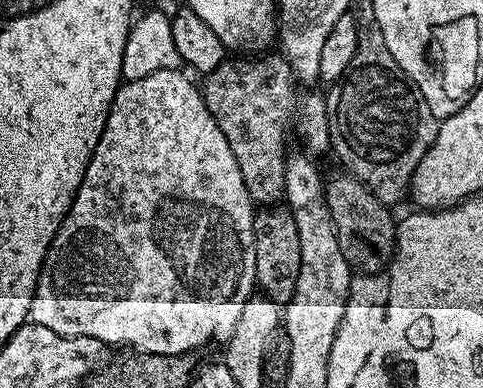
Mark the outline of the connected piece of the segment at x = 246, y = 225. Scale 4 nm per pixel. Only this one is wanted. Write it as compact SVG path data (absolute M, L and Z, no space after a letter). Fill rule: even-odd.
M182 68L166 69L165 71L153 71L153 75L145 75L145 79L137 79L120 84L119 90L115 93L115 98L111 104L111 110L107 116L107 125L103 128L101 139L97 143L97 147L91 156L89 167L83 176L81 187L77 191L77 195L73 199L71 209L67 212L67 217L61 223L61 227L55 236L55 243L48 251L47 257L43 261L43 270L39 272L39 282L35 288L33 295L33 303L31 304L30 320L41 327L49 327L49 331L57 331L57 335L62 337L92 337L93 339L101 339L104 346L111 345L131 345L130 347L136 353L156 353L157 355L181 355L182 353L194 353L202 350L202 345L207 345L211 340L225 343L233 335L233 327L237 327L237 319L241 316L241 307L245 307L245 303L256 292L257 282L255 280L255 215L256 210L253 208L253 202L249 191L245 187L245 179L241 179L241 167L237 167L237 159L233 155L233 151L229 147L229 143L225 139L225 135L221 131L221 127L217 127L217 123L213 119L213 115L205 107L203 95L198 84L195 85L189 78L183 74Z

